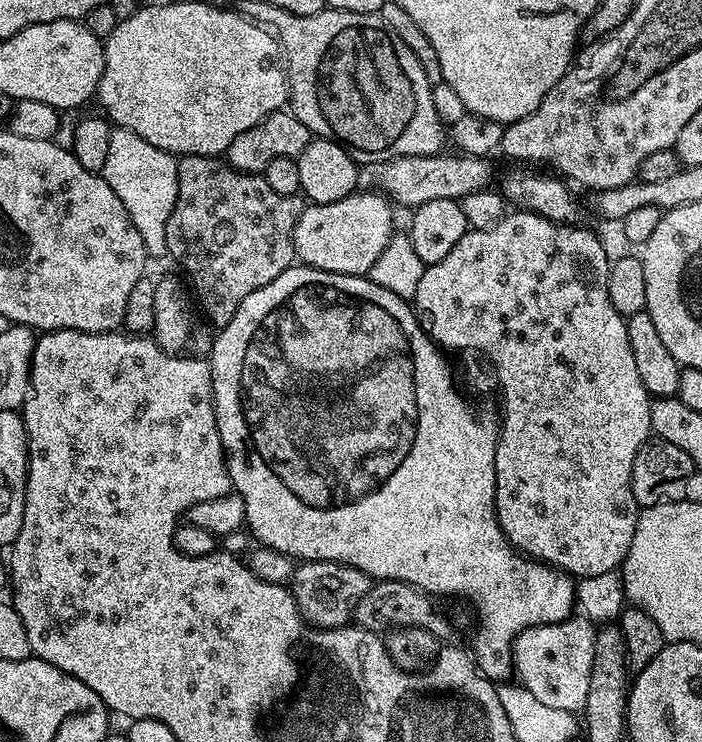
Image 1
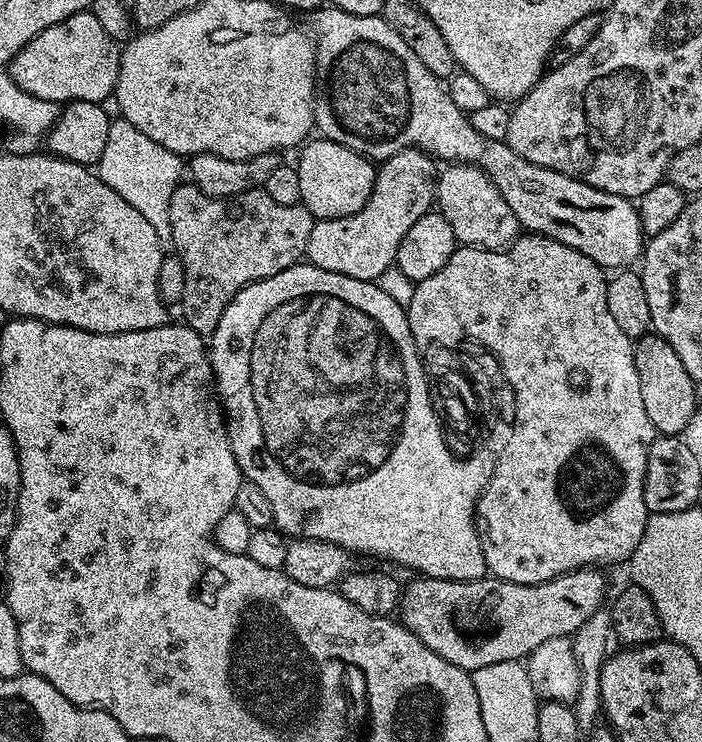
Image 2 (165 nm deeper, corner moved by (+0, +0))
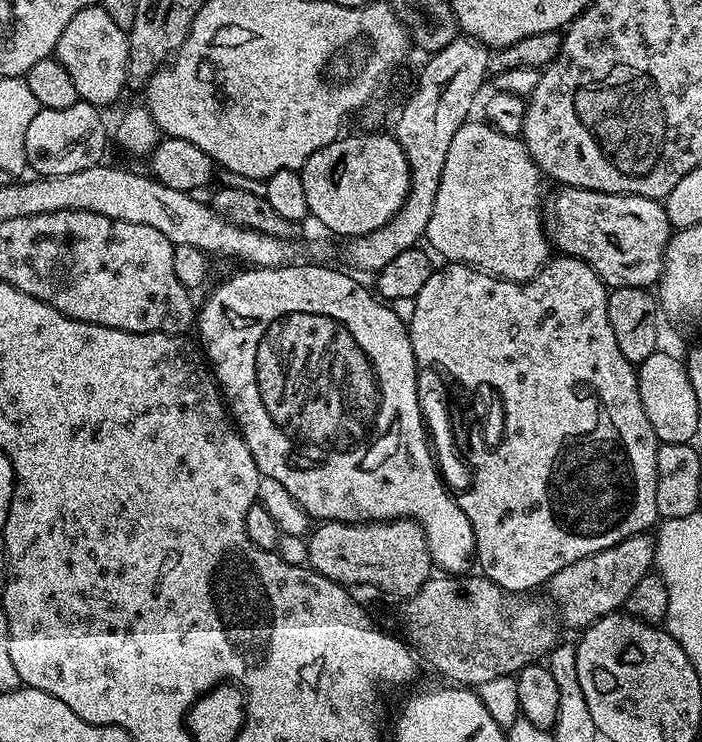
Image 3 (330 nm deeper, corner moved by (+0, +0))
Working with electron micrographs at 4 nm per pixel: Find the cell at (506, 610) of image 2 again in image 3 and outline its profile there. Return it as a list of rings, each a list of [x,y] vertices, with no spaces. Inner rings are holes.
[[[640,533],[608,547],[598,554],[572,562],[558,574],[551,576],[546,585],[550,599],[554,600],[561,623],[568,629],[583,630],[600,617],[619,611],[631,590],[653,569],[655,539],[649,533]]]

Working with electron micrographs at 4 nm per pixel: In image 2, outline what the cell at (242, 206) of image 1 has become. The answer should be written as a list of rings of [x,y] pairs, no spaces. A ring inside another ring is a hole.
[[[191,182],[177,186],[170,198],[170,234],[174,254],[182,262],[182,270],[186,270],[186,282],[182,293],[183,323],[200,336],[211,337],[226,306],[230,306],[232,299],[241,290],[305,259],[313,223],[314,218],[304,204],[281,206],[280,203],[274,202],[274,198],[270,198],[270,194],[264,192],[263,187],[237,196],[207,196],[201,188]]]

